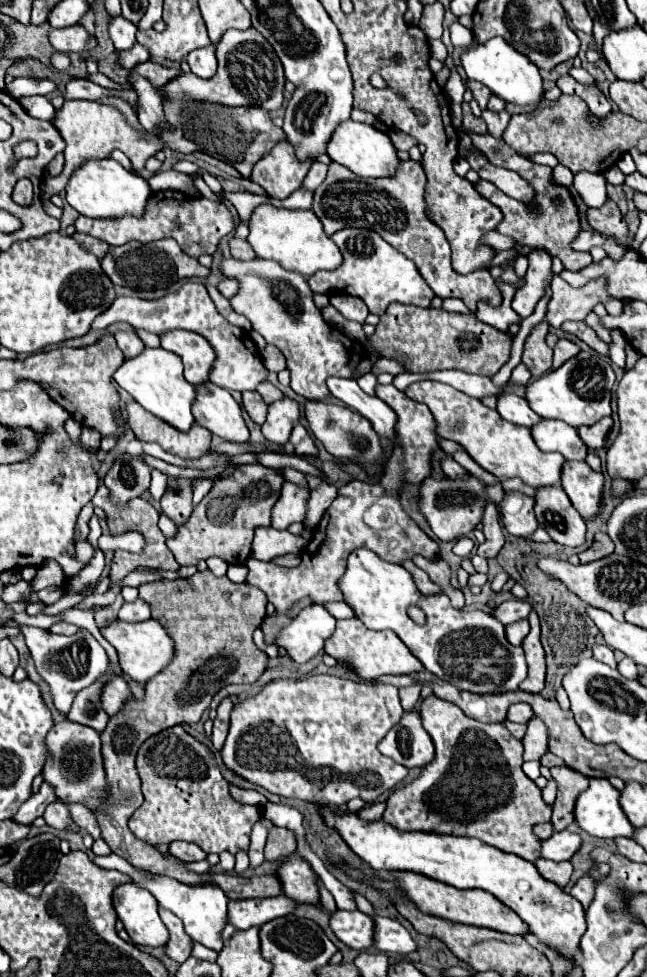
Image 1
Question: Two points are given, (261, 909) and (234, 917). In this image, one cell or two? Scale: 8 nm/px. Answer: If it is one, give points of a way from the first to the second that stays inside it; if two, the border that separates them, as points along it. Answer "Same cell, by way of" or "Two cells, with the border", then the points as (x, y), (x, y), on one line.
Same cell, by way of (250, 917)

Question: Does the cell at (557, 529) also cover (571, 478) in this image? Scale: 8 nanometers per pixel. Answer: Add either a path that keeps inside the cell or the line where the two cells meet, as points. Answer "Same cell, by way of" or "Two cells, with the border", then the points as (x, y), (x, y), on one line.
Two cells, with the border (561, 485), (564, 492), (568, 495), (570, 502), (572, 502), (572, 506), (575, 506), (580, 516), (585, 519)

